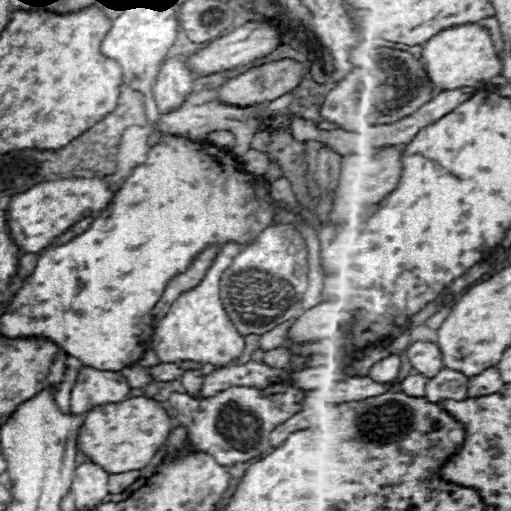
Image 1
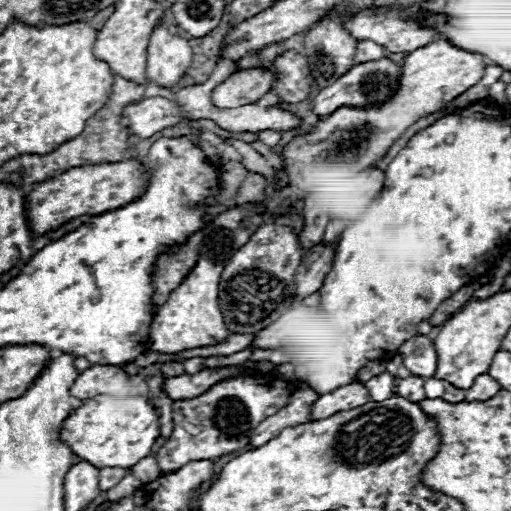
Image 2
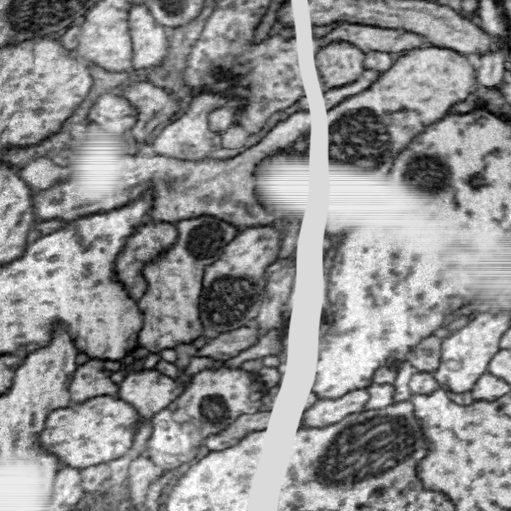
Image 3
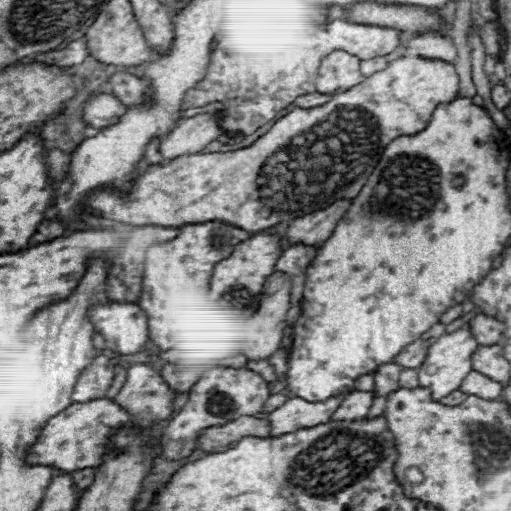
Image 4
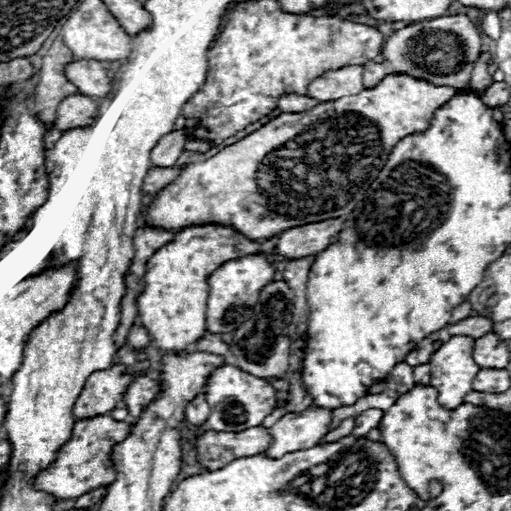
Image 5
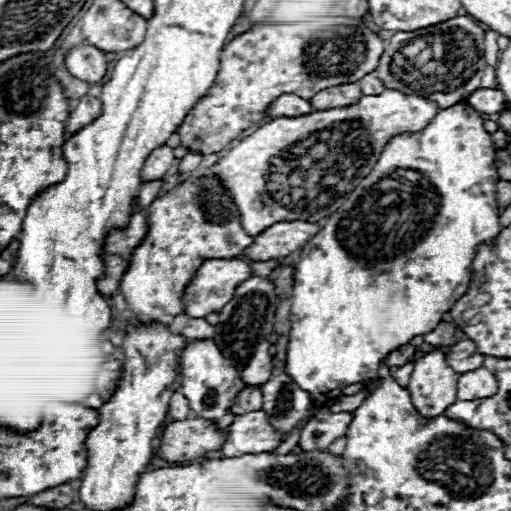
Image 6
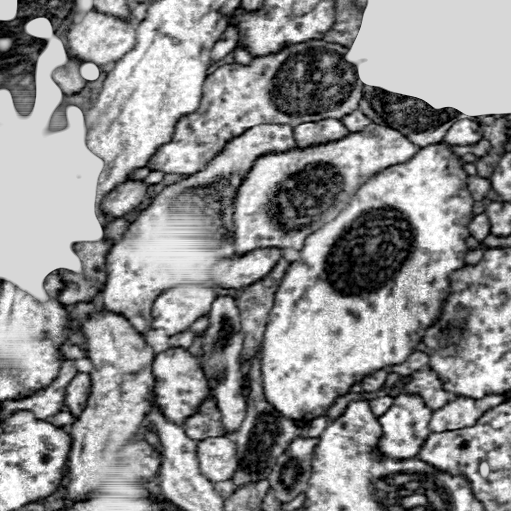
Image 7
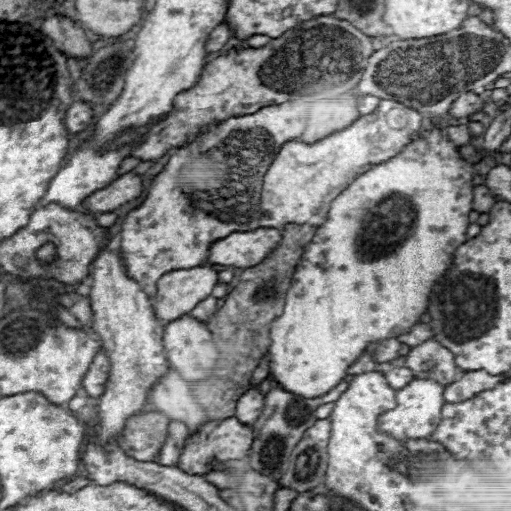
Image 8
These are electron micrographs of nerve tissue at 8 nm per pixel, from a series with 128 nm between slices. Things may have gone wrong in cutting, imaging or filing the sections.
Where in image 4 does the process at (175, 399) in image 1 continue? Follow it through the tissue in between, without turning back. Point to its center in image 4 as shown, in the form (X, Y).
(222, 394)

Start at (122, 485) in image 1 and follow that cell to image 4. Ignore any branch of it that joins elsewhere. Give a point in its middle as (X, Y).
(82, 478)

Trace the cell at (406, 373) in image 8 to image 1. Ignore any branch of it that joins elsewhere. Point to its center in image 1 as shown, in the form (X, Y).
(414, 385)

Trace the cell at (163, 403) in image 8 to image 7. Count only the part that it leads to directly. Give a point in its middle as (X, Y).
(179, 476)

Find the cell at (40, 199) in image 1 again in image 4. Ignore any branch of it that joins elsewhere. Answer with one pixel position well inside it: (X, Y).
(312, 156)

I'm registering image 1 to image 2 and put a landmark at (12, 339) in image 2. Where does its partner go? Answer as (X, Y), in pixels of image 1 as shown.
(12, 344)

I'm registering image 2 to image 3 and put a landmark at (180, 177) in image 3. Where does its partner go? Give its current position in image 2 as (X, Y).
(195, 178)

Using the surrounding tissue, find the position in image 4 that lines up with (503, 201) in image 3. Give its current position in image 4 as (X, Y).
(485, 200)

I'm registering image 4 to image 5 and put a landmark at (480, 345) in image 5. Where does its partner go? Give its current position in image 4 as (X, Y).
(468, 351)

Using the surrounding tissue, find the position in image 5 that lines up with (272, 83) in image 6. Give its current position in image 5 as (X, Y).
(263, 82)

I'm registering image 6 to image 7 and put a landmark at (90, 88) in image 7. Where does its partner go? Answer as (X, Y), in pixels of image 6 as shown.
(102, 69)

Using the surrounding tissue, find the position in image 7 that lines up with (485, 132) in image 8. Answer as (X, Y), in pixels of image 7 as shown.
(471, 162)

